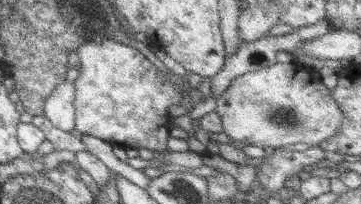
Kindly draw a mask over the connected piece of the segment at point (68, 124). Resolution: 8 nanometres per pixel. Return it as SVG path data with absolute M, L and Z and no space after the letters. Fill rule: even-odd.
M61 81L44 100L42 115L59 131L69 133L73 129L73 97L72 83Z

